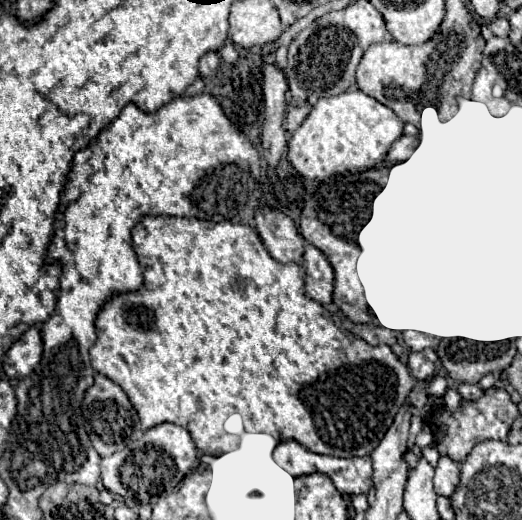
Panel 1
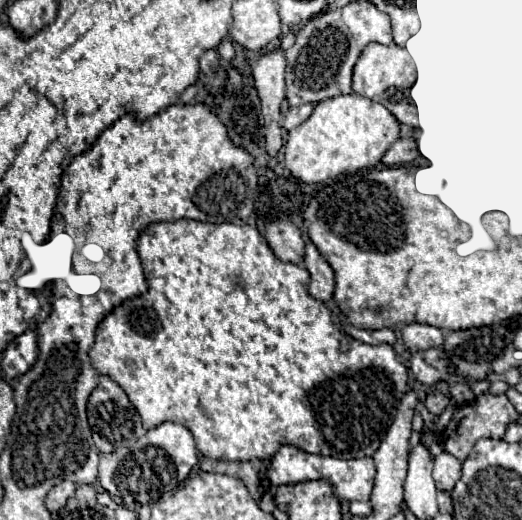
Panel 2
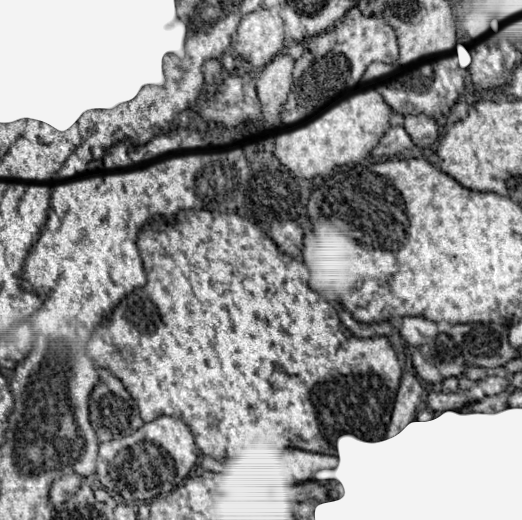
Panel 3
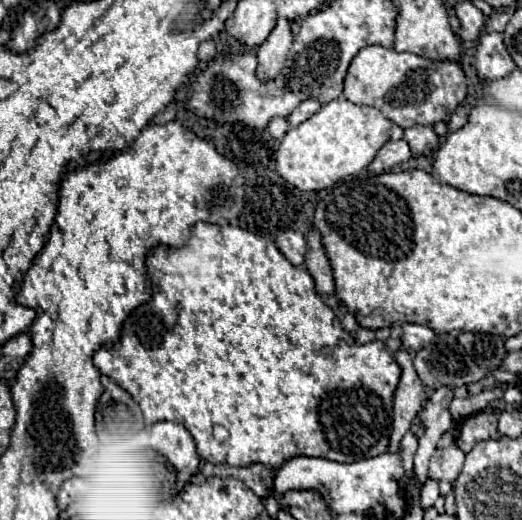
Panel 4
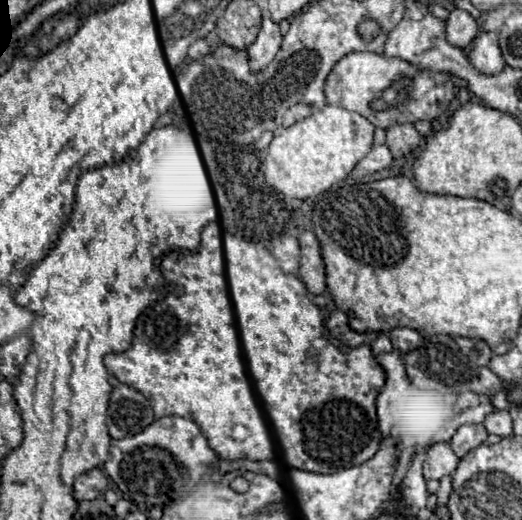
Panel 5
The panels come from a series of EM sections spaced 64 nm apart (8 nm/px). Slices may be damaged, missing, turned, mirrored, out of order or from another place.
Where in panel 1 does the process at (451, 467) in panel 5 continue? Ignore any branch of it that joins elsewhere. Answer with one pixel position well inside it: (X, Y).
(448, 473)

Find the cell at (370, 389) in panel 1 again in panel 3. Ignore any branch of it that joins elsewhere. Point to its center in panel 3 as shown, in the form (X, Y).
(229, 335)

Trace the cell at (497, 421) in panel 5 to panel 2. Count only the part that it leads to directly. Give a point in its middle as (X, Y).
(515, 433)

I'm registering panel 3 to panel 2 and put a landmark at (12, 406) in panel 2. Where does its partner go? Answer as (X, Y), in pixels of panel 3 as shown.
(10, 398)

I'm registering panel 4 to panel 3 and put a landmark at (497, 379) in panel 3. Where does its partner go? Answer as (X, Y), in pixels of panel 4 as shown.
(498, 384)

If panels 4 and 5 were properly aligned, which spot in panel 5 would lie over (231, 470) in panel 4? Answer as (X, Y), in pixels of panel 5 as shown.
(249, 464)

